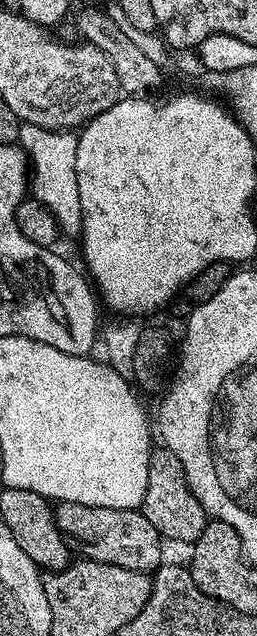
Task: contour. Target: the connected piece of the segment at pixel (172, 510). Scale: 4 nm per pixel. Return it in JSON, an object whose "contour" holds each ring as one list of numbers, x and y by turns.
{"contour":[[158,447,149,458,149,482,145,482,141,510,145,518,153,522,154,528,159,531,164,541,176,540,184,546,190,546,197,538,201,538,201,530,205,530,209,519,185,478,185,466,181,466,177,454,173,454,173,450,161,450]]}

